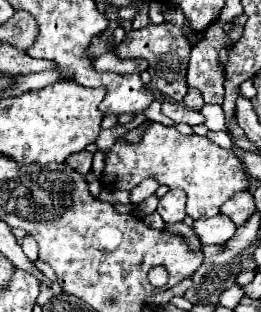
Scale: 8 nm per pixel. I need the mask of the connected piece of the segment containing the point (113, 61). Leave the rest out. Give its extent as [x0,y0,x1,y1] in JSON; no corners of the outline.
[94,48,148,74]

